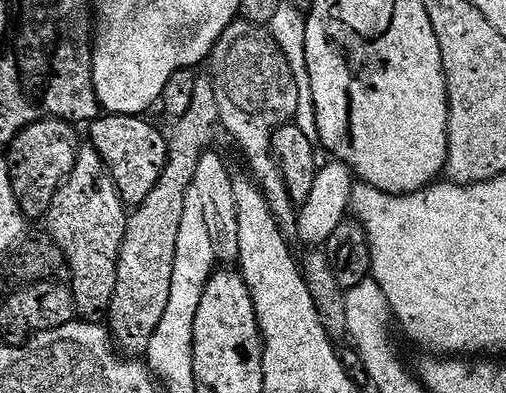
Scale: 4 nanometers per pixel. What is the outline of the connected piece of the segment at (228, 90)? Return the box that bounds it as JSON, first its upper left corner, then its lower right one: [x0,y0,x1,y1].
[208,21,300,237]

